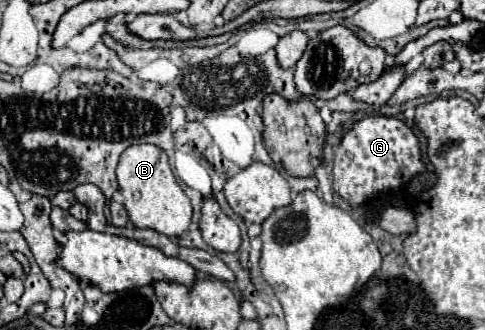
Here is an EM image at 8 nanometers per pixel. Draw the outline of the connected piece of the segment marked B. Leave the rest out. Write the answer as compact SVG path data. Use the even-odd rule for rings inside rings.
M155 145L129 147L119 159L117 181L119 181L119 191L125 197L129 219L135 227L153 229L169 237L181 237L181 233L189 229L193 215L191 201L179 187L169 167L169 159L161 149L157 149Z

